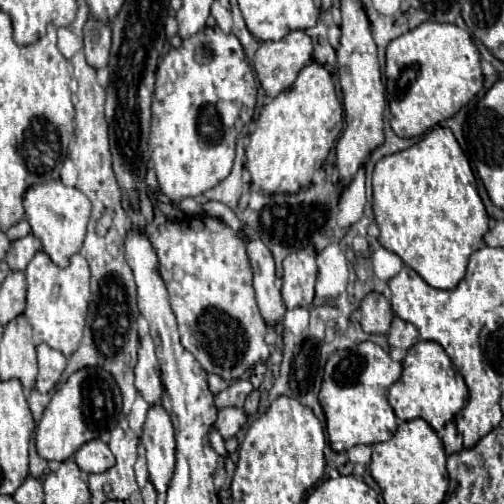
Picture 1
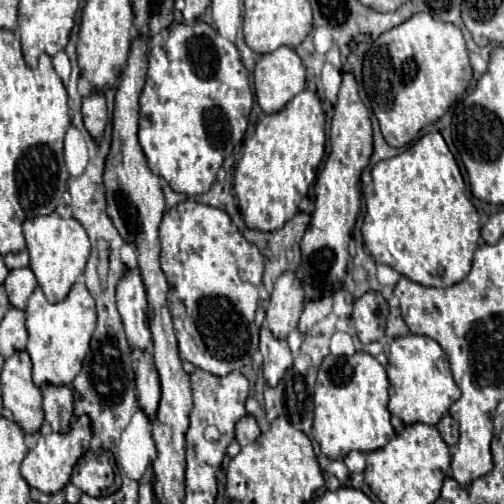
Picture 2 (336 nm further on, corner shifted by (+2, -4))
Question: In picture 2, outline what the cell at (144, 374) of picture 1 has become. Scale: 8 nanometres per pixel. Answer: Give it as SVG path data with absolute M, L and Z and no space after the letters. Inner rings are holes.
M128 269L128 273L116 287L116 299L130 347L146 351L152 343L152 335L148 327L146 289L138 271Z

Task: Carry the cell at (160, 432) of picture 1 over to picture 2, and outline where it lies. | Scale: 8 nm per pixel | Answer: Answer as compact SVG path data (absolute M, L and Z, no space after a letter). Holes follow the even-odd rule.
M144 351L140 359L140 369L136 375L136 397L140 409L148 415L150 421L154 421L160 403L160 381L150 351Z

